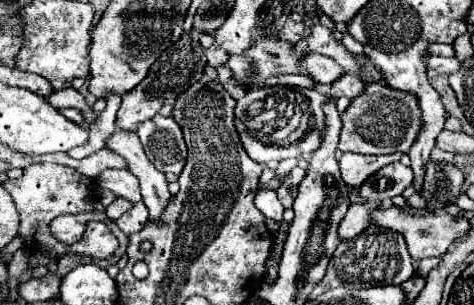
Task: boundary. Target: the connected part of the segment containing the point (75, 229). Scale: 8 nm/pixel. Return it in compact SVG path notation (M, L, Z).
M84 212L84 214L74 214L74 216L58 216L58 218L54 218L52 224L50 224L50 232L52 232L52 236L54 236L56 240L60 240L62 244L74 244L74 242L78 242L78 240L82 238L82 234L84 234L84 230L86 230L86 224L88 224L90 220L100 220L100 222L104 222L104 224L110 228L110 232L118 238L120 246L118 246L116 254L114 254L112 258L108 258L106 266L108 266L108 264L116 264L116 262L122 258L122 254L126 252L128 236L126 236L124 232L120 232L120 228L116 228L116 222L110 220L104 212Z

